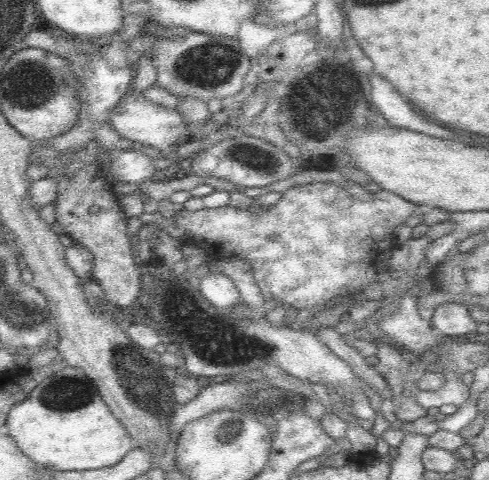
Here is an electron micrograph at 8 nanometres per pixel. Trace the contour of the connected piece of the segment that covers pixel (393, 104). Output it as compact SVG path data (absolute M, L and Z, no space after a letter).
M370 73L370 83L372 83L372 101L378 107L380 113L388 120L392 127L404 127L410 131L420 131L420 133L428 133L434 137L450 137L454 139L454 135L440 127L434 125L430 121L426 121L424 117L420 117L418 113L414 113L408 105L408 101L400 95L398 89L394 89L394 85L388 79L382 79L378 73Z

